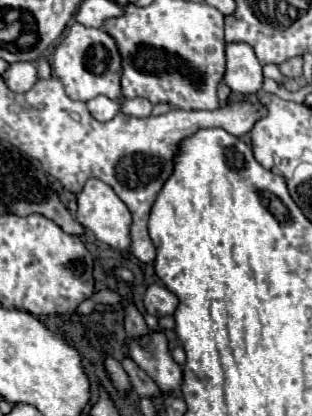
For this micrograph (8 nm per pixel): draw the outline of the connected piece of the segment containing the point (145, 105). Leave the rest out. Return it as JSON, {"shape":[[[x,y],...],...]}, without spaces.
{"shape":[[[127,99],[121,107],[121,111],[125,115],[133,115],[133,117],[147,117],[151,115],[151,103],[149,99]]]}

